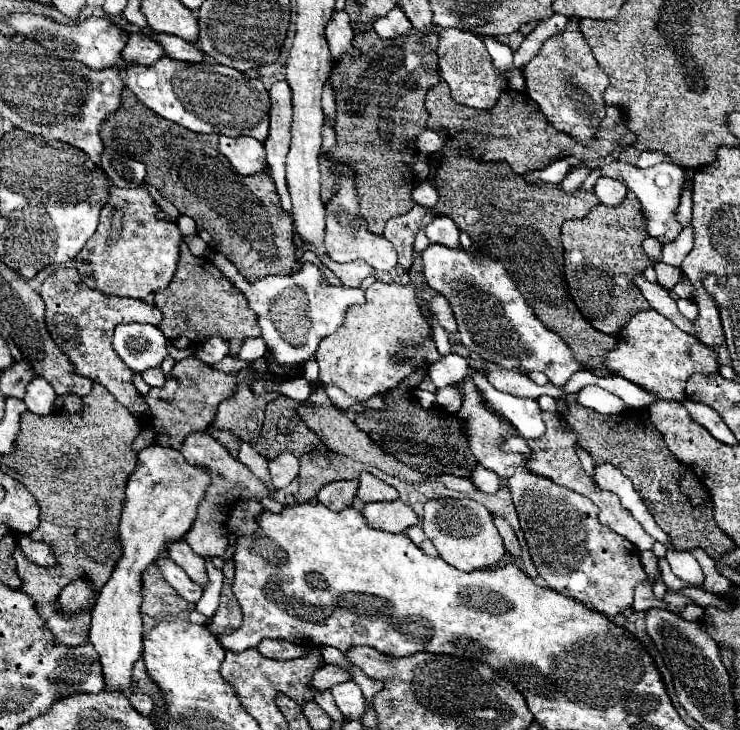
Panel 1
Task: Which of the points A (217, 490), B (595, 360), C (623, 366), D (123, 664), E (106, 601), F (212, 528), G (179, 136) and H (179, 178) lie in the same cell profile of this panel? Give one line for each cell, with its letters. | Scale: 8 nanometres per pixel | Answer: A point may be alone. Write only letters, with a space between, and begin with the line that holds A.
A F
B
C
D E
G H

